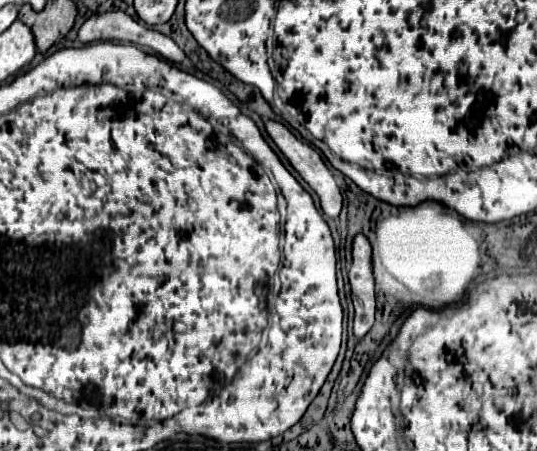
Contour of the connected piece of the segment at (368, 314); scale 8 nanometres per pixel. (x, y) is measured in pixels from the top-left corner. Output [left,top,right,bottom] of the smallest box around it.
[348,235,376,339]

